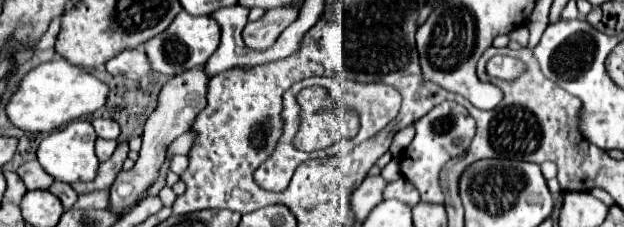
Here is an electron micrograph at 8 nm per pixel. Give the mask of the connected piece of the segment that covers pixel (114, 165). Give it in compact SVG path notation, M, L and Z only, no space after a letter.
M126 143L124 145L118 145L118 149L114 151L114 155L100 165L96 179L94 181L88 181L88 183L72 183L74 191L82 195L82 193L92 193L92 191L108 189L112 185L112 181L116 179L116 175L120 173L126 155L128 155L128 145Z

